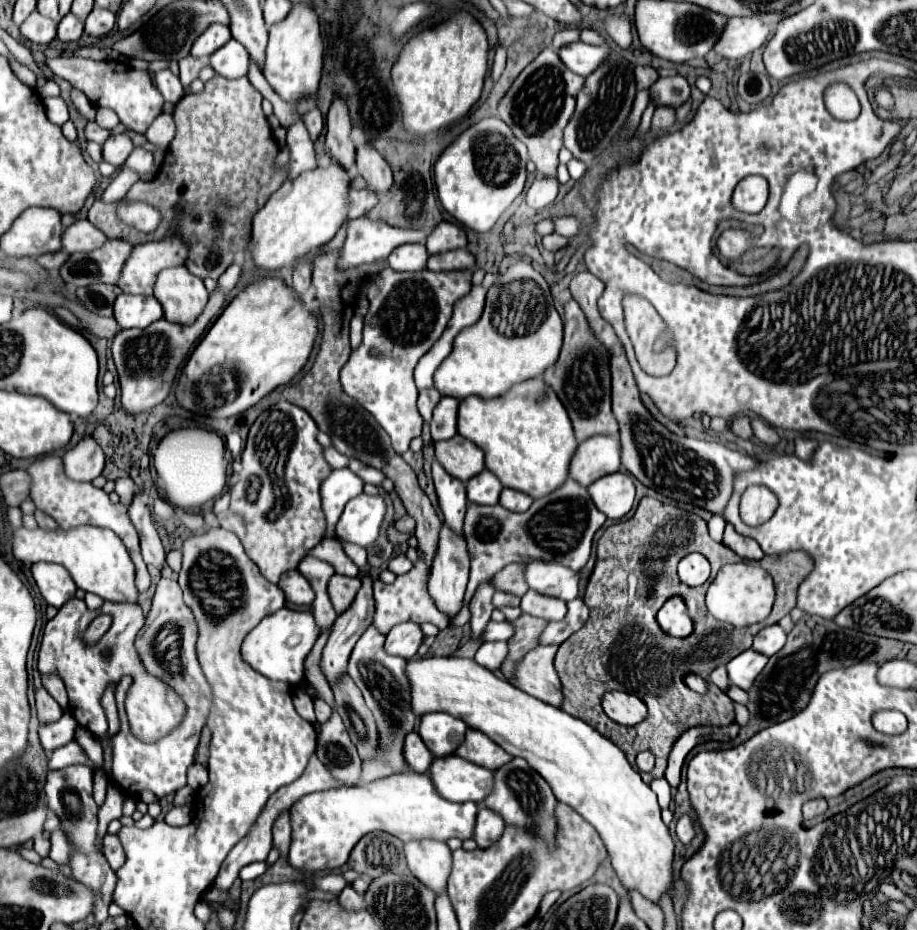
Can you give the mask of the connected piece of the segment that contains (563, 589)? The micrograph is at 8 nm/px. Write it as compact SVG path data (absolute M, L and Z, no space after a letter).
M531 561L525 567L525 581L529 589L541 595L571 601L577 597L577 573L561 563Z

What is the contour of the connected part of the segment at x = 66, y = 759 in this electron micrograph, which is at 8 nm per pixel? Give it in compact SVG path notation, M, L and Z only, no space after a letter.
M71 741L71 743L51 751L51 755L49 755L49 769L61 769L71 763L89 763L89 759L85 757L85 753L77 745L77 741Z

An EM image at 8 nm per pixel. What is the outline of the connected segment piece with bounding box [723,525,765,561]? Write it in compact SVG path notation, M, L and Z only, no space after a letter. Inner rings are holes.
M727 525L727 531L729 531L729 541L723 541L723 543L725 543L729 549L733 549L739 557L751 559L751 561L761 561L761 559L763 559L765 553L761 551L761 547L759 547L757 541L739 535L731 525Z

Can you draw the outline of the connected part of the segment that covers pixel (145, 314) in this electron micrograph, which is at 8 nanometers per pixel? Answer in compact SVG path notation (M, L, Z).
M121 293L115 301L115 319L121 329L145 329L163 317L163 307L153 295Z

